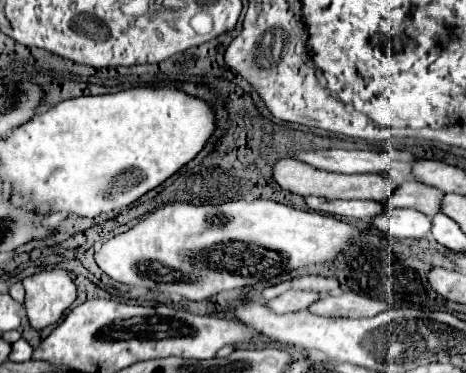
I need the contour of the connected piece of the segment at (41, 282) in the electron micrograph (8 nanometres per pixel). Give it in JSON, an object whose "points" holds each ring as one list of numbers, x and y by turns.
{"points":[[63,269,41,271,23,279,25,311,33,329,57,323,77,297,75,283]]}

